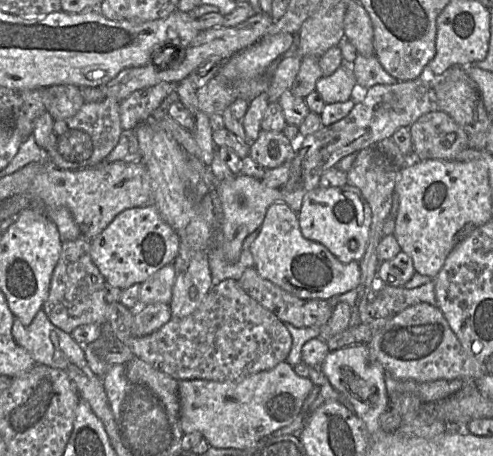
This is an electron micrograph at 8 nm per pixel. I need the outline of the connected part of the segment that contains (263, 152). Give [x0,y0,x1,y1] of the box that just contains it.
[248,130,295,169]

